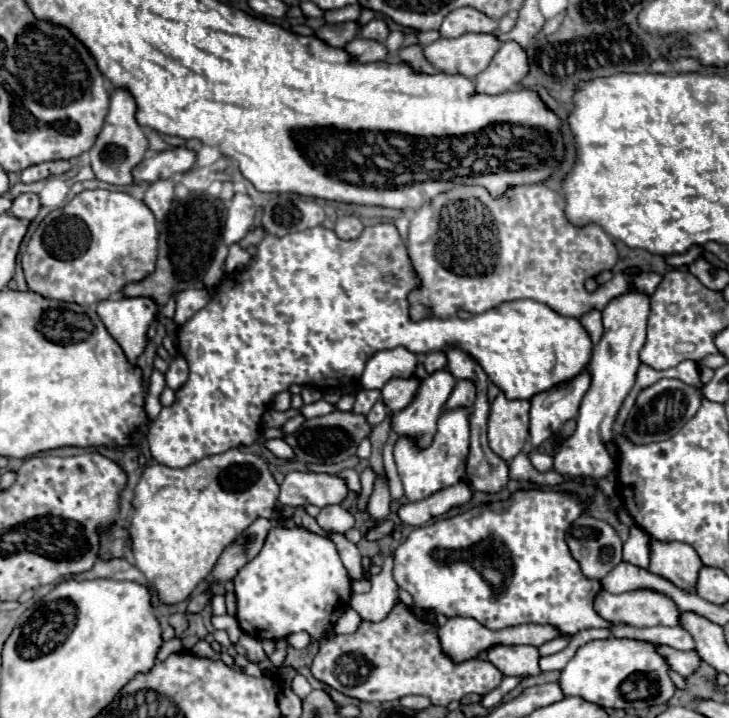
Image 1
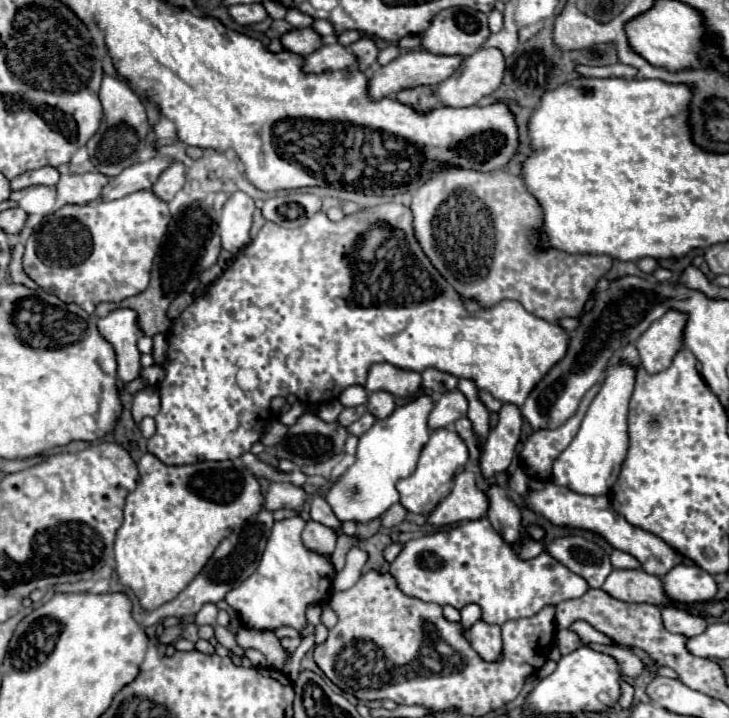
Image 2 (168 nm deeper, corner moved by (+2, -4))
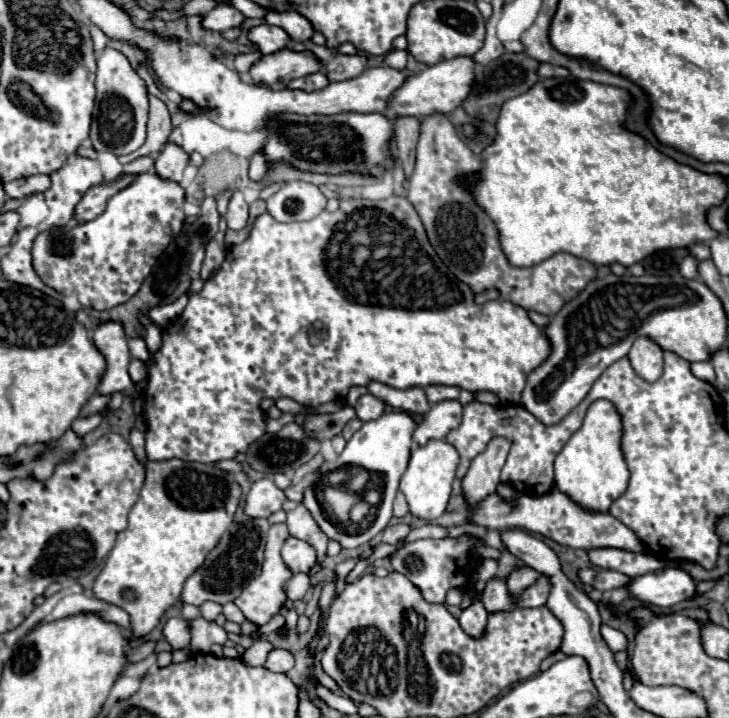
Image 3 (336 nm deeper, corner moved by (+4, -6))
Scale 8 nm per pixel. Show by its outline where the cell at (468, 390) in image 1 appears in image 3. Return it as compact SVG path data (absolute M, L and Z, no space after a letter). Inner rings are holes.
M440 401L432 405L432 409L426 413L424 421L414 431L414 443L426 445L428 439L444 439L448 431L456 429L462 419L462 405L460 401Z

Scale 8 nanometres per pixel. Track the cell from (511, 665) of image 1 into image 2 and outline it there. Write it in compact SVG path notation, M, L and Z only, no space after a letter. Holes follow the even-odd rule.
M480 619L468 629L466 637L472 643L474 651L482 659L496 661L498 657L502 657L502 639L500 639L500 627L498 625L490 625L490 623Z

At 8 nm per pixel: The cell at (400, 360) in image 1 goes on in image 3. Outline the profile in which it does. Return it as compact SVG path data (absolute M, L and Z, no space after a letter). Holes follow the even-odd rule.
M372 381L368 383L368 391L372 395L376 395L378 399L382 399L384 403L392 405L394 409L402 409L402 411L408 411L408 413L428 413L430 405L428 405L428 399L424 395L424 389L422 387L410 387L410 389L394 389L390 385L384 385L384 383L378 383L378 381Z

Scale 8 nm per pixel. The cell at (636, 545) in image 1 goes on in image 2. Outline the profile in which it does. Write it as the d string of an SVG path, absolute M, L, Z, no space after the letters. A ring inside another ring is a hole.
M618 549L610 553L610 563L614 569L640 569L640 563L636 557L632 557L630 553L618 551Z

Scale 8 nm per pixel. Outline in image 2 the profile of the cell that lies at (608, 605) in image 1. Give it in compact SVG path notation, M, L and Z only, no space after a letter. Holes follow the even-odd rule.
M666 607L662 609L662 619L666 629L670 629L672 633L682 633L686 637L694 637L706 631L708 621L700 615L692 615L686 613L682 609L674 609L674 607Z

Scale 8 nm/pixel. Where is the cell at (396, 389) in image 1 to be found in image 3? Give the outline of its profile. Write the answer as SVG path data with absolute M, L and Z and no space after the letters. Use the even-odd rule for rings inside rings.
M366 393L356 403L356 415L362 421L372 421L372 419L378 419L384 413L384 407L386 407L384 401L380 401L374 395Z

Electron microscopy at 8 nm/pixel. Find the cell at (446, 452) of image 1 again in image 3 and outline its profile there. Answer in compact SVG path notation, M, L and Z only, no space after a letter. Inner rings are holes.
M430 439L426 445L412 447L412 457L410 457L408 469L400 479L400 491L404 493L410 513L414 517L434 521L446 511L458 463L460 463L460 455L458 455L456 447L452 447L444 439Z

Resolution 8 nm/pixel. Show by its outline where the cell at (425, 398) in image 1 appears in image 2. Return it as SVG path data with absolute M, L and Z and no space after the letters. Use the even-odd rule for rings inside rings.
M420 395L408 401L406 405L396 407L390 417L376 419L376 423L358 439L354 465L348 467L346 473L340 475L340 479L326 493L328 505L342 523L344 521L370 523L400 501L396 483L402 477L414 473L414 465L418 463L420 451L430 437L428 415L432 407L434 407L432 397Z

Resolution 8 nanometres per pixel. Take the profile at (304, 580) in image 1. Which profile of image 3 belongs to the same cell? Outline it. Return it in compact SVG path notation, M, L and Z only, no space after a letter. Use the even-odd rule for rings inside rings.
M280 523L280 525L272 525L270 533L268 533L268 541L266 541L266 551L264 551L264 565L262 565L262 573L242 591L242 595L234 601L236 607L244 613L244 617L256 625L266 625L274 615L280 613L284 601L286 601L286 581L292 577L292 571L288 571L288 567L284 567L282 561L282 545L284 541L290 537L288 533L288 525Z

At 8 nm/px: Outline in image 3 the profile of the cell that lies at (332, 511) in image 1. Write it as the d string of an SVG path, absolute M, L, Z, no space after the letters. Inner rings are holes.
M288 537L282 547L282 559L292 569L292 573L308 573L308 569L316 563L316 551L310 543L296 537Z

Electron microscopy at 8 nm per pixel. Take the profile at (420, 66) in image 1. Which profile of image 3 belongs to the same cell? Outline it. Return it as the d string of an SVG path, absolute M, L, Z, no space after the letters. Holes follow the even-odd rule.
M402 115L400 119L394 119L396 129L396 143L398 143L398 157L404 165L406 175L414 169L414 155L416 155L416 139L420 139L420 119Z

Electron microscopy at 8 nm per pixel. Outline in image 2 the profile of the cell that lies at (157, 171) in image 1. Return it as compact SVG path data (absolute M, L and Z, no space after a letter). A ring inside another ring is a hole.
M152 157L144 163L136 163L136 165L126 167L122 171L122 175L110 177L108 185L100 193L100 199L112 201L112 199L120 199L120 197L140 191L140 189L150 189L154 185L154 181L158 179L158 175L162 173L162 169L166 169L166 165L170 165L168 159Z

